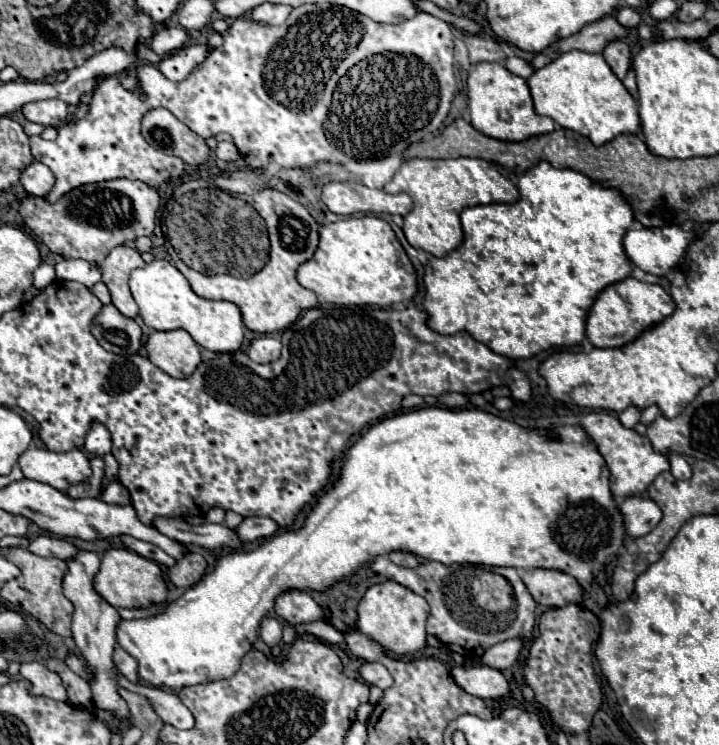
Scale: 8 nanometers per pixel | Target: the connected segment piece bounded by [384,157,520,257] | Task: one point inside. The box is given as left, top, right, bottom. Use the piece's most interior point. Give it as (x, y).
(440, 188)

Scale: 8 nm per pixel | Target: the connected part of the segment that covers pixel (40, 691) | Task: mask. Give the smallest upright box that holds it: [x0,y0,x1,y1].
[20,663,66,701]

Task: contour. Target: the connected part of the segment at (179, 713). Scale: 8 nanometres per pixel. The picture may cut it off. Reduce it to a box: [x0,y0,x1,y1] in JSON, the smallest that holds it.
[120,675,194,729]

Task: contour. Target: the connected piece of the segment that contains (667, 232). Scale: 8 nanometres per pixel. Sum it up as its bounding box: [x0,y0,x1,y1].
[624,225,696,277]

